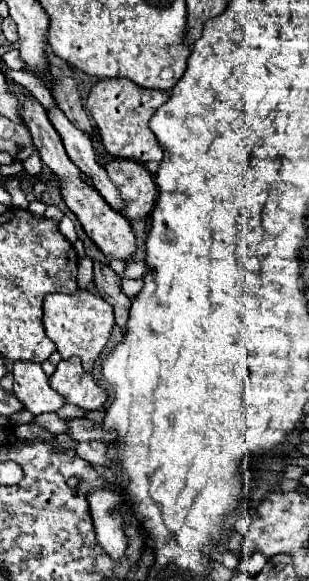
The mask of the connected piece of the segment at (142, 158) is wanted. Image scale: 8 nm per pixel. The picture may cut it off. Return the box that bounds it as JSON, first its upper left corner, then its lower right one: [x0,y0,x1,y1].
[85,79,169,163]

